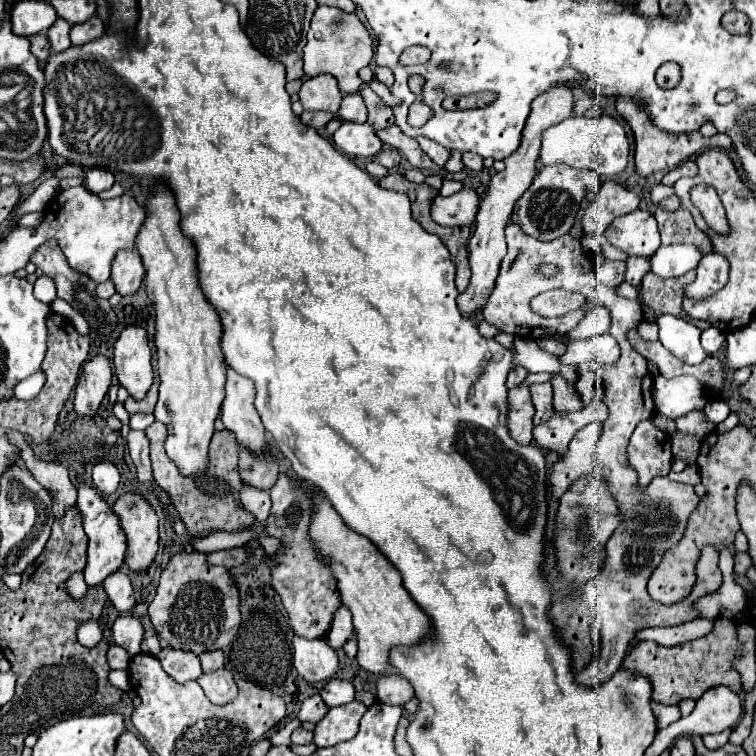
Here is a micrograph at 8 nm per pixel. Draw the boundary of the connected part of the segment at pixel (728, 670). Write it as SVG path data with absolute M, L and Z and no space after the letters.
M715 618L713 620L713 632L683 642L677 646L661 646L651 640L635 644L629 654L623 658L621 668L629 670L633 674L647 676L647 680L653 686L653 700L661 704L679 704L685 698L699 700L703 692L707 692L713 686L727 686L733 692L741 692L741 674L735 670L733 660L739 654L739 642L737 642L737 626L729 618Z

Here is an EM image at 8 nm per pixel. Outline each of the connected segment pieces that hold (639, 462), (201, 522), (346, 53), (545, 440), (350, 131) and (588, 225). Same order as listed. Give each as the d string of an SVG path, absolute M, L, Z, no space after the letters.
M639 422L629 442L629 466L637 472L637 490L645 490L655 476L665 476L671 462L671 436L653 422Z
M153 422L145 430L149 442L151 442L151 462L153 462L153 478L161 488L171 496L175 510L181 514L183 522L187 524L187 530L191 536L203 536L211 530L225 530L225 532L241 532L249 528L255 522L255 516L247 512L239 500L239 492L243 488L243 480L239 476L237 460L239 460L239 442L235 440L235 434L231 430L215 432L209 444L209 464L203 472L183 476L179 472L179 466L165 454L165 438L167 438L167 426Z
M317 6L311 20L311 28L307 32L307 46L303 48L303 52L303 70L307 76L331 74L337 78L339 90L343 94L351 94L357 92L363 84L357 72L367 66L373 58L373 38L355 14L347 14L339 8Z
M589 404L577 412L553 412L547 424L539 424L533 428L533 440L547 450L555 450L563 454L567 450L573 434L589 422L605 422L609 410L605 404Z
M343 122L341 128L333 134L333 142L343 154L363 158L373 158L383 148L383 142L369 122Z
M603 182L595 200L585 208L583 230L591 234L603 234L615 216L635 212L639 208L639 196L633 190L617 182Z

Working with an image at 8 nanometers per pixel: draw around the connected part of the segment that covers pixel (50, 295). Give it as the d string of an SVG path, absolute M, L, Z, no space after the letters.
M39 276L35 282L35 290L33 290L35 298L49 304L51 300L55 300L55 282L47 276Z

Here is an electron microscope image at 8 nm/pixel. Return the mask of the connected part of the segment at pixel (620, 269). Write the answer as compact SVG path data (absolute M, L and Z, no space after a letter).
M605 260L601 266L599 266L599 280L609 284L609 286L619 286L623 282L623 276L625 276L625 270L627 270L627 264L625 262L615 262L615 260Z

